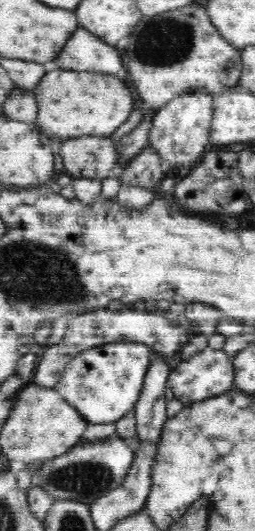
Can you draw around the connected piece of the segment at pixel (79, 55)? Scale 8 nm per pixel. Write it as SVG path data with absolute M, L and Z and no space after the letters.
M79 26L75 32L67 39L65 45L61 49L62 53L56 56L51 65L56 65L60 69L70 69L76 72L98 72L116 74L124 67L124 55L112 45L108 45L105 41L99 39L86 28Z

